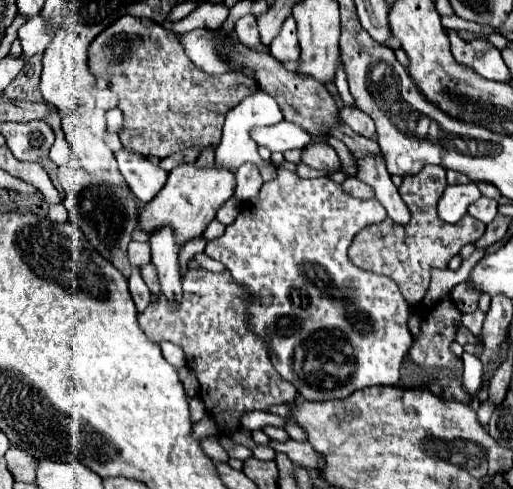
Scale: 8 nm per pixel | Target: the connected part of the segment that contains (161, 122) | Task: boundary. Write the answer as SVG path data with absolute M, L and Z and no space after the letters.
M119 17L113 25L103 29L99 37L89 45L89 59L87 59L89 71L95 77L97 89L109 89L119 97L119 109L123 111L123 131L121 141L127 149L133 153L145 155L145 157L167 157L177 151L183 151L187 147L209 147L217 145L221 139L221 127L225 121L227 111L231 111L255 85L227 85L225 81L229 77L213 77L209 73L203 73L199 67L195 67L181 43L181 39L167 31L163 25L139 19L139 17Z

